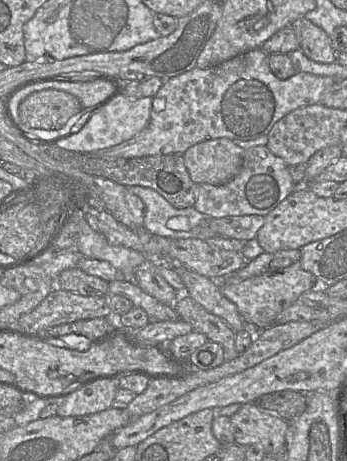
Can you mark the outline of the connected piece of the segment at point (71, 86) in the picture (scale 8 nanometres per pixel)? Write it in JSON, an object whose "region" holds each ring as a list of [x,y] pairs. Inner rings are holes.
{"region":[[[71,80],[42,82],[27,86],[25,89],[32,89],[33,93],[47,87],[53,87],[54,90],[72,94],[79,100],[82,108],[96,108],[114,97],[118,92],[118,87],[115,84],[102,80],[88,82],[76,82]]]}

